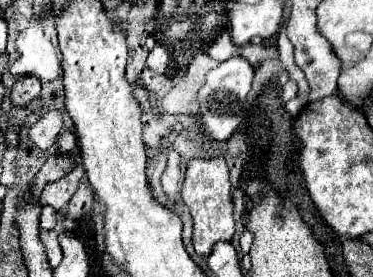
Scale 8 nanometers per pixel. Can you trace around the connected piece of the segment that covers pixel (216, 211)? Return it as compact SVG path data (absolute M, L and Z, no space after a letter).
M224 157L190 159L182 185L182 199L190 207L194 219L194 249L198 255L208 255L214 243L230 241L234 235L234 205L230 197L230 177Z

